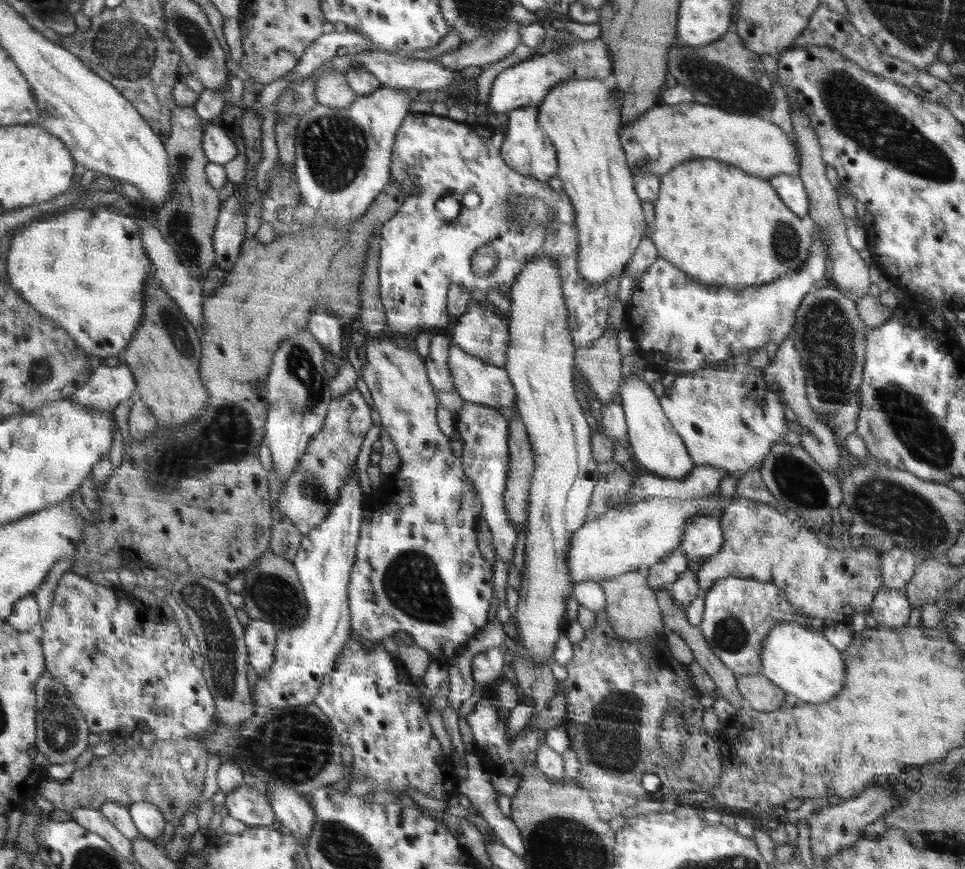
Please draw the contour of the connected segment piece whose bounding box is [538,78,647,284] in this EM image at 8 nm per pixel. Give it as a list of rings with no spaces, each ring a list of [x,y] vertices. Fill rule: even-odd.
[[[571,78],[551,88],[542,104],[538,105],[538,108],[542,108],[541,127],[546,128],[545,131],[550,132],[550,140],[558,144],[557,159],[562,160],[562,172],[557,172],[557,175],[577,209],[578,266],[582,279],[587,280],[589,284],[602,284],[610,277],[620,274],[628,260],[633,258],[634,250],[637,250],[645,238],[647,228],[642,200],[639,199],[633,183],[634,174],[629,168],[625,149],[620,141],[621,109],[611,102],[612,85],[611,81],[604,79]]]

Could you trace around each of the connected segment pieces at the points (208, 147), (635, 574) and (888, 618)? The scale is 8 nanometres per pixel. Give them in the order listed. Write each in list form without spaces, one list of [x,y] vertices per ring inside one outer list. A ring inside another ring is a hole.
[[[208,122],[204,146],[208,158],[218,164],[228,164],[240,156],[240,148],[234,141],[233,127],[224,124]]]
[[[640,569],[625,572],[609,579],[602,579],[599,583],[605,592],[605,612],[608,614],[609,623],[617,636],[628,642],[660,638],[658,634],[664,632],[661,608],[658,608],[659,604],[656,604],[654,592],[652,592],[651,586],[648,586],[646,576],[640,574]]]
[[[883,588],[871,605],[871,614],[884,627],[904,627],[913,606],[904,589]]]

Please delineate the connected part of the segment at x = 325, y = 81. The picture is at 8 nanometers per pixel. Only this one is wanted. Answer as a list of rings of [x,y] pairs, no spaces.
[[[328,69],[315,82],[315,97],[321,105],[332,108],[350,106],[358,96],[347,83],[346,77],[338,71]]]

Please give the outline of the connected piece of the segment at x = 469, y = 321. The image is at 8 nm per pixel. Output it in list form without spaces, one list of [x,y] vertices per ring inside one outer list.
[[[472,301],[468,304],[468,310],[462,313],[458,318],[453,319],[453,341],[467,353],[480,357],[486,364],[492,364],[503,368],[506,366],[507,350],[509,347],[510,337],[508,330],[508,321],[490,301],[477,302]]]

